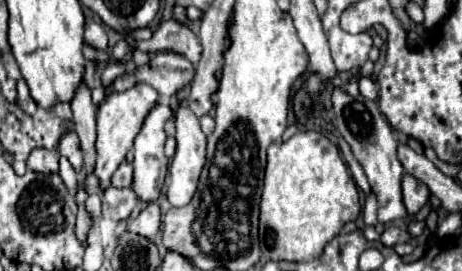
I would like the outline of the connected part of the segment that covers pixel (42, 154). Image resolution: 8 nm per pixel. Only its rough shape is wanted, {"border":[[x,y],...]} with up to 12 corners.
{"border":[[35,148],[27,168],[41,174],[59,172],[59,154]]}

